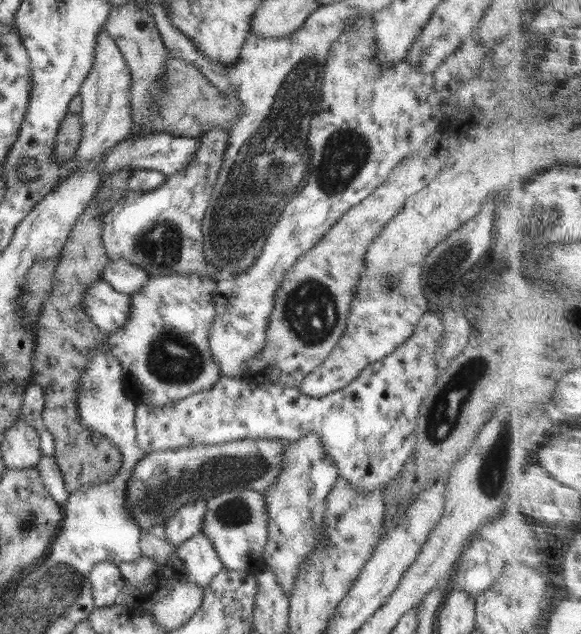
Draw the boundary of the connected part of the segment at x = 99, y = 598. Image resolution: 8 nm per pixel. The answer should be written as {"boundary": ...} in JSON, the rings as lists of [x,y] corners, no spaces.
{"boundary":[[[95,563],[89,573],[95,607],[117,603],[123,586],[123,577],[116,564]]]}

